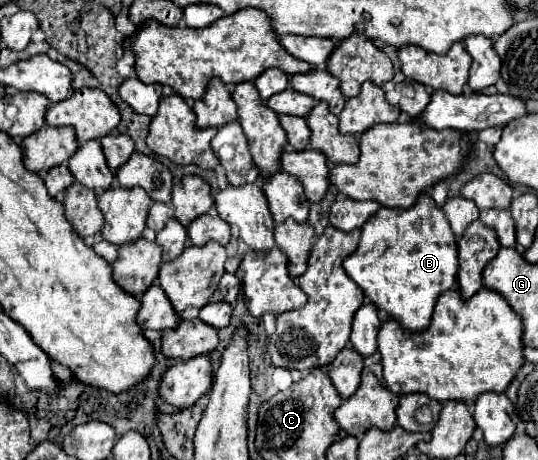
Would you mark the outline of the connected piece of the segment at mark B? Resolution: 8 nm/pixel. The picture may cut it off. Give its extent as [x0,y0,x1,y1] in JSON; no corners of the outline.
[342,193,458,357]

